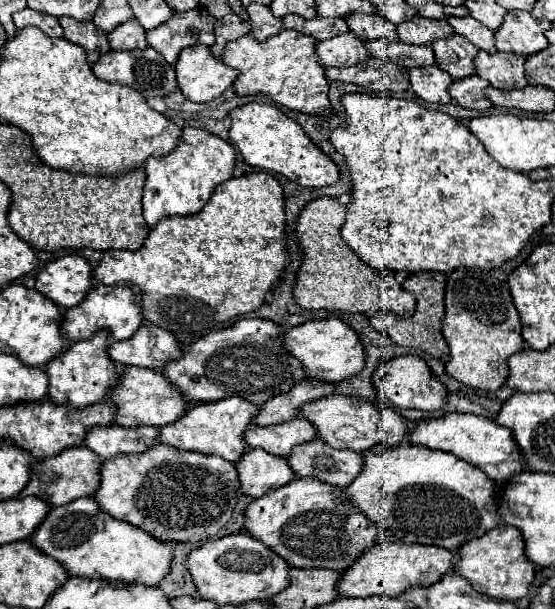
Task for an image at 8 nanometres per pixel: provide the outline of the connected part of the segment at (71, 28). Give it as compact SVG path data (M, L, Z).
M62 17L60 25L64 27L64 37L72 43L78 43L86 49L90 65L94 65L102 55L110 51L108 33L94 27L92 21L76 21L72 17Z

